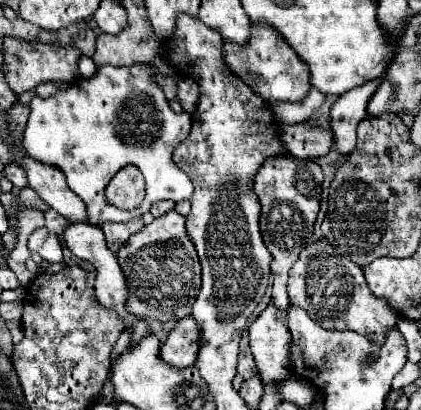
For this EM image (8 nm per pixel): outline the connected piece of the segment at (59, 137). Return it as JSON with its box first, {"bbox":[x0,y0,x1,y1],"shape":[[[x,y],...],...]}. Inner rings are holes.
{"bbox":[22,53,192,225],"shape":[[[162,53],[156,55],[154,63],[148,65],[132,65],[132,67],[98,67],[96,75],[90,79],[80,79],[70,85],[70,89],[60,89],[50,97],[34,97],[30,101],[30,117],[26,123],[22,147],[26,155],[40,163],[50,163],[58,167],[66,175],[68,187],[86,203],[88,217],[94,225],[102,225],[104,221],[130,221],[134,217],[142,217],[152,203],[162,199],[184,201],[192,197],[192,181],[186,177],[182,169],[178,169],[172,161],[172,151],[178,143],[182,143],[192,127],[192,119],[188,113],[174,113],[162,93],[162,89],[154,83],[152,71],[160,71],[164,75],[174,75],[174,67],[164,61]],[[136,163],[146,179],[146,197],[140,207],[132,211],[122,211],[110,205],[104,197],[104,189],[110,179],[118,173],[120,167]]]}

